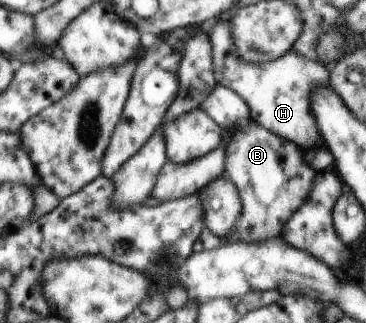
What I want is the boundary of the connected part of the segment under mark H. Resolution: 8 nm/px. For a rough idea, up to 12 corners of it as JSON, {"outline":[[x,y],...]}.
{"outline":[[230,20],[208,22],[217,85],[299,147],[321,140],[309,110],[328,68],[294,48],[244,61]]}

